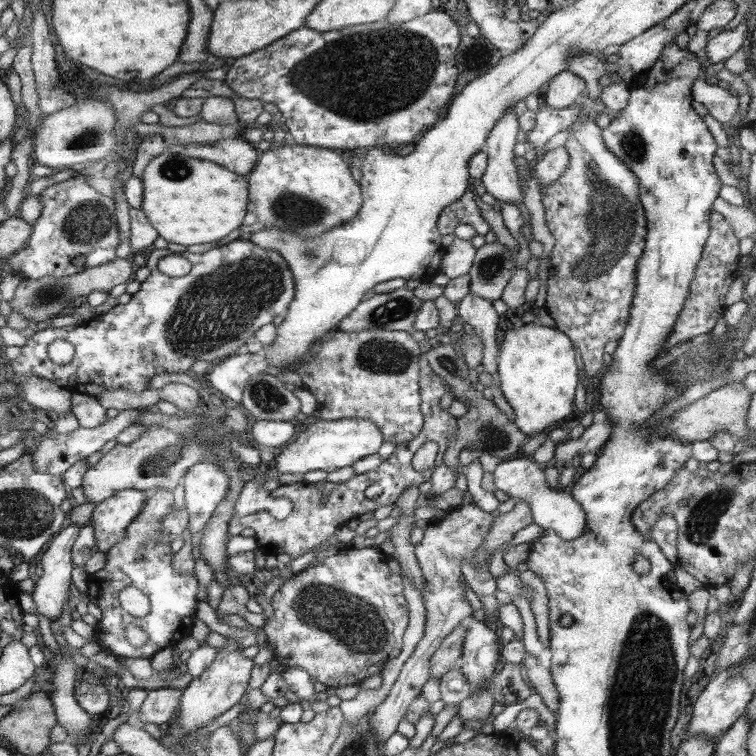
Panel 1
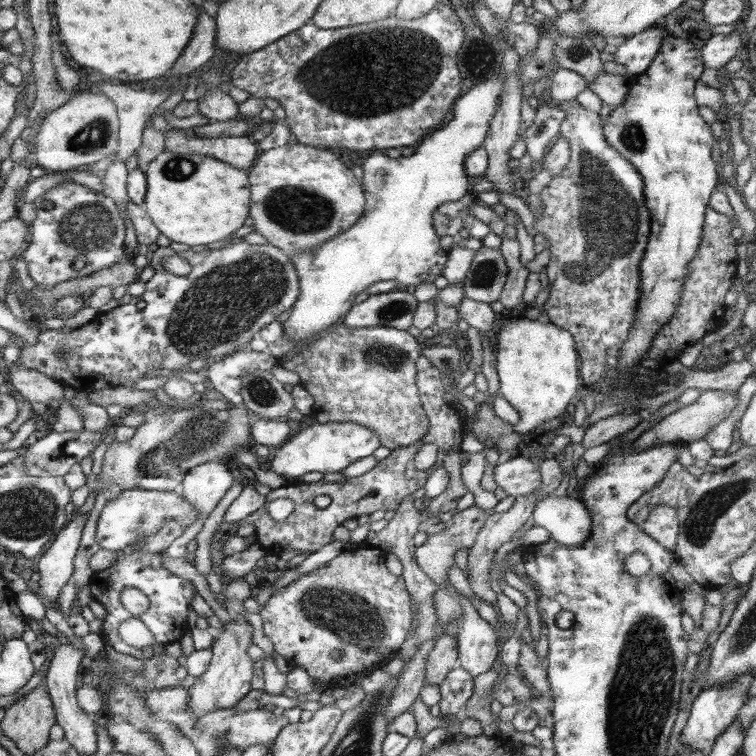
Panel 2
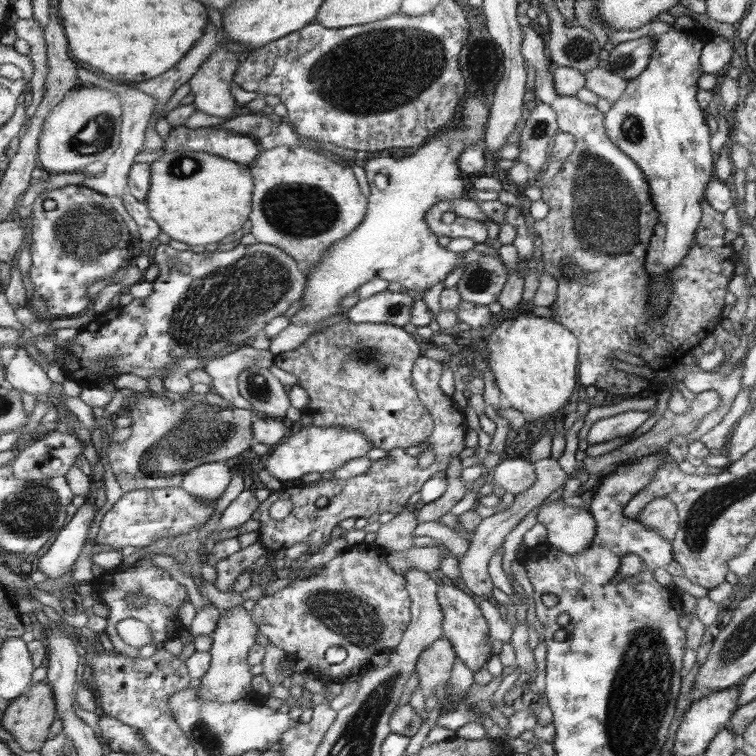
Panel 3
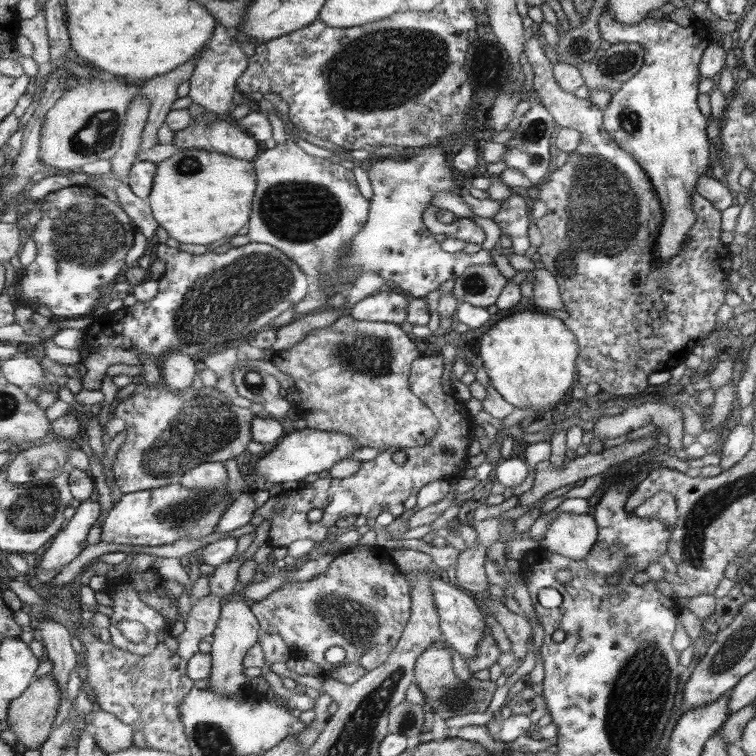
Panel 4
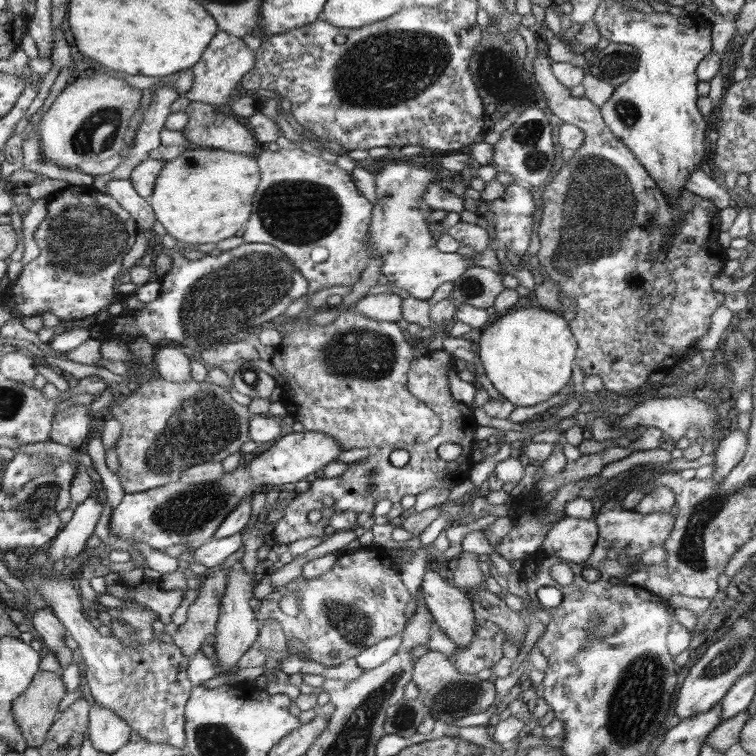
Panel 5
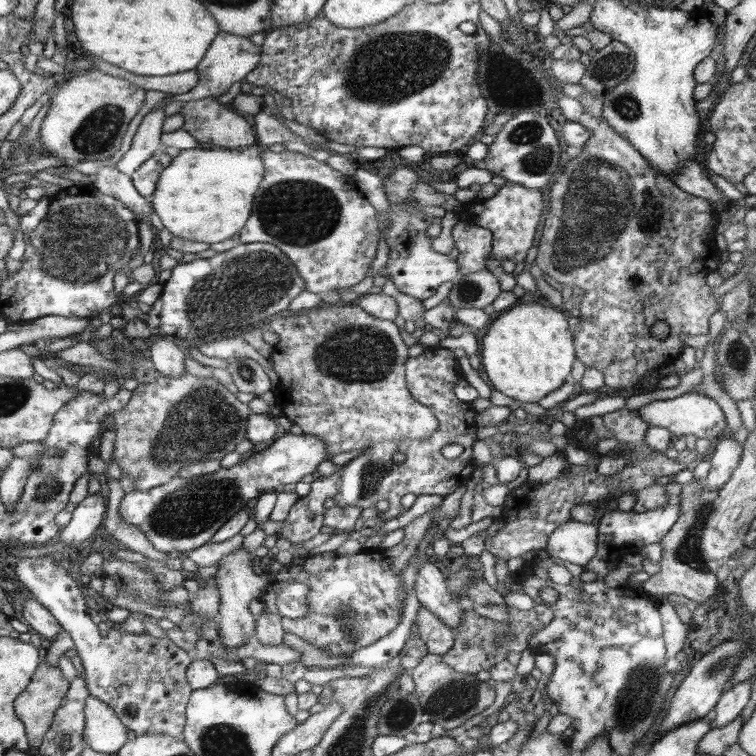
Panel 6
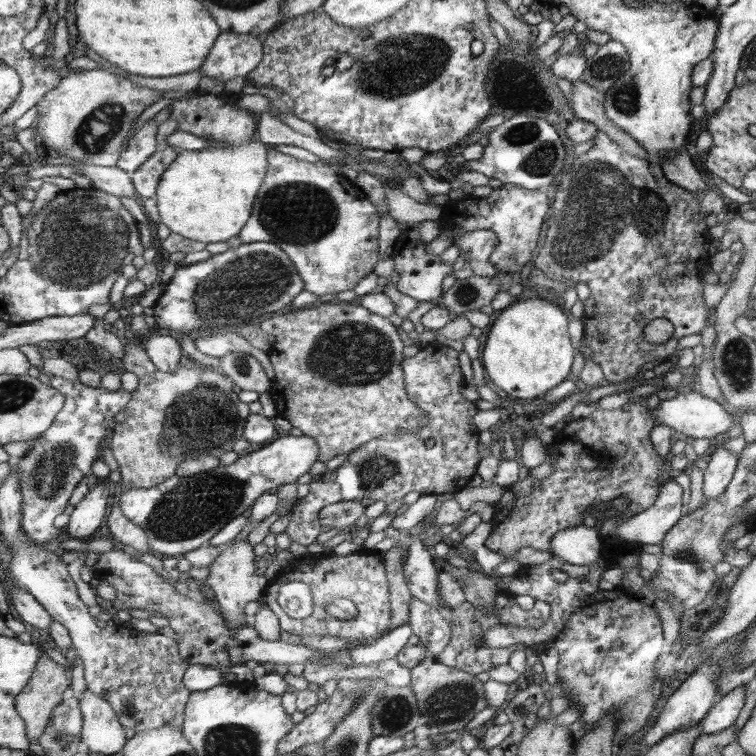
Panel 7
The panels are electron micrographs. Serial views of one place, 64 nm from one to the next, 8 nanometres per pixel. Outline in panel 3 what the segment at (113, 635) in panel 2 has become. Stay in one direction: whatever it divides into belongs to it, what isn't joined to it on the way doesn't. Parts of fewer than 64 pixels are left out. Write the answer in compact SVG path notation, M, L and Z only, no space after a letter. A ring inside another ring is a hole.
M140 559L123 571L116 569L112 571L105 570L97 578L97 585L93 586L93 588L93 592L96 592L100 596L101 602L106 604L110 609L110 613L106 618L107 628L105 632L109 635L115 650L119 653L126 653L131 657L148 658L157 651L156 644L160 644L160 642L164 643L172 638L178 638L183 630L186 629L179 618L178 612L182 612L183 604L186 604L186 600L190 600L190 592L188 592L186 586L178 584L178 580L174 580L174 578L169 576L169 573L159 568L158 564L151 564ZM130 592L146 596L148 602L140 605L140 607L130 607L130 603L126 603L126 596ZM125 618L140 620L140 622L144 622L148 626L150 632L153 634L150 644L136 648L122 640L122 637L117 633L116 625L118 621Z

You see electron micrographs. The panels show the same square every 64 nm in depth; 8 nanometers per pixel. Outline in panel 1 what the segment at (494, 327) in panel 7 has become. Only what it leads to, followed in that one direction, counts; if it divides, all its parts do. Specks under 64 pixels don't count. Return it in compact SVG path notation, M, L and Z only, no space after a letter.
M517 323L515 327L508 329L502 342L500 342L499 353L497 354L497 373L499 374L500 390L509 407L514 408L516 427L523 432L524 435L530 436L534 433L540 433L542 428L546 428L548 424L572 412L574 406L574 392L576 386L580 382L578 376L578 364L576 364L576 352L574 345L570 342L570 336L560 329L548 327L545 325Z

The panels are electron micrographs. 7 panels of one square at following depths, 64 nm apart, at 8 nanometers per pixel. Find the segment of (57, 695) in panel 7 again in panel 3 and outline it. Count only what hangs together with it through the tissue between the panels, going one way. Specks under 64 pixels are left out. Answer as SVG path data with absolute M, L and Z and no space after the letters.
M46 680L30 686L30 692L10 704L1 726L14 736L22 750L39 751L50 737L50 726L57 719L57 700Z

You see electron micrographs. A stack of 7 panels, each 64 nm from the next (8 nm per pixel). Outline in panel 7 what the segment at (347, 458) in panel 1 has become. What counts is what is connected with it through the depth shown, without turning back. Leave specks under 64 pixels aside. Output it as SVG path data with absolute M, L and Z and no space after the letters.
M283 433L270 444L256 452L239 457L234 464L216 466L207 472L200 472L192 476L172 476L165 483L152 488L132 488L124 491L119 498L122 512L133 523L143 528L148 538L149 548L153 552L161 553L164 557L173 557L177 554L186 555L188 552L206 547L210 539L222 530L230 520L244 514L248 506L252 506L262 494L276 493L284 484L297 482L298 478L309 472L320 456L317 442L310 436L291 436Z

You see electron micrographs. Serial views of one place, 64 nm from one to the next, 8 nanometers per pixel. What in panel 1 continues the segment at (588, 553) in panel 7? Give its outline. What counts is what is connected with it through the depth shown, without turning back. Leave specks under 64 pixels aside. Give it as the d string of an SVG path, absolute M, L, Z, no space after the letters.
M517 455L512 459L506 459L498 464L493 474L496 488L517 501L526 502L531 510L533 523L538 524L543 530L554 530L562 540L574 540L584 534L586 513L582 505L570 494L548 487L543 466L532 458Z

